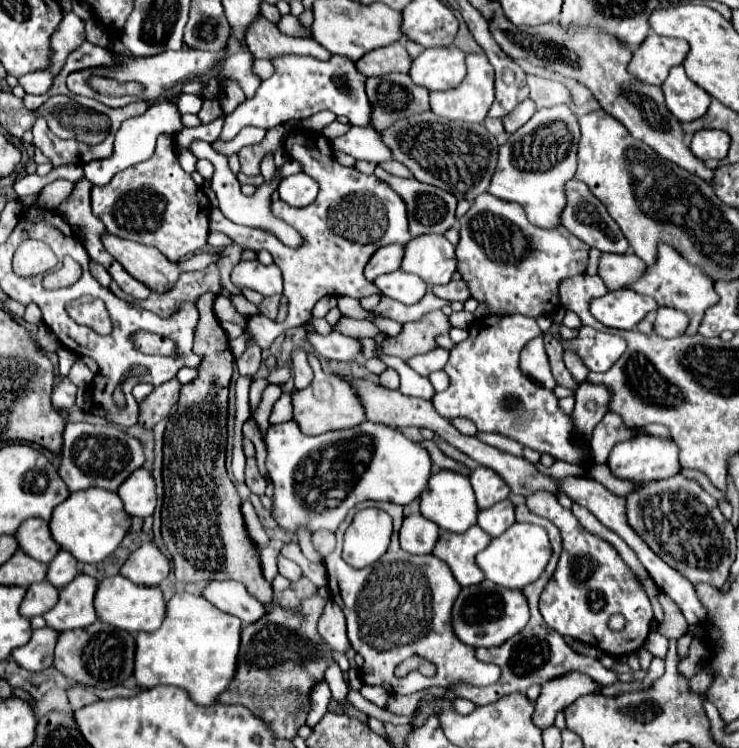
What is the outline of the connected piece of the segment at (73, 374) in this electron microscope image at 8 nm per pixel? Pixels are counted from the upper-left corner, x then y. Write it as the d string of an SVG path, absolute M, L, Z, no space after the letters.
M77 359L75 365L73 365L71 371L69 371L69 379L71 379L77 387L87 387L87 385L91 383L91 379L93 379L93 373L89 371L89 367L87 367L81 359Z

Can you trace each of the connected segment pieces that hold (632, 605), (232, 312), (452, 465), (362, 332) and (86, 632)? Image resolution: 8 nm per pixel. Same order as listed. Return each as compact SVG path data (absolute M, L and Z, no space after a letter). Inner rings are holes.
M535 491L535 495L527 495L527 507L535 515L549 519L563 537L559 567L539 599L539 611L545 623L563 637L569 635L577 641L589 643L617 659L639 651L651 631L653 609L645 589L637 581L637 575L625 565L617 549L605 539L587 533L571 509L561 507L557 497L549 491ZM611 615L625 617L625 627L619 633L609 629Z
M222 295L217 296L214 301L213 309L220 322L226 321L238 324L243 331L246 331L247 319L236 311L229 299L226 299Z
M423 439L421 445L429 451L431 461L433 461L433 465L435 465L437 469L449 469L449 471L455 471L455 473L461 473L461 475L469 475L469 469L467 469L465 465L449 459L447 455L443 455L443 453L439 451L439 447L435 445L435 441L425 441L425 439Z
M343 315L337 325L335 331L349 335L349 337L375 337L379 331L373 327L373 323L369 321L361 321L361 319L351 319L347 315Z
M97 621L91 627L59 633L53 665L59 673L63 673L67 679L73 679L77 685L107 689L121 685L125 679L133 675L133 657L135 657L133 635Z

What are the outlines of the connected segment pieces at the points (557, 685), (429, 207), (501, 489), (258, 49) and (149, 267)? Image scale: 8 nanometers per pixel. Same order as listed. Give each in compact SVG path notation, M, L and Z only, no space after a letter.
M571 671L571 675L563 675L563 679L551 679L551 683L541 685L541 695L535 701L535 725L545 729L553 725L555 715L571 705L575 699L587 693L601 691L599 683L593 679L587 679L587 675L579 675L577 671Z
M379 165L374 170L376 177L379 177L381 181L389 183L401 197L403 201L407 203L407 213L409 213L409 231L411 235L423 235L423 233L445 233L447 229L451 229L457 221L455 217L455 207L457 207L457 199L455 195L451 195L449 191L443 191L443 189L437 189L437 187L431 187L427 183L419 183L417 179L395 179L391 177L391 174L387 173Z
M477 467L469 475L475 497L477 497L477 507L487 509L499 501L503 501L511 491L505 485L505 481L491 469L487 467Z
M263 15L247 27L247 45L255 59L269 59L271 55L295 53L295 55L309 55L321 61L327 61L331 53L323 49L311 37L287 37L283 35L275 23L265 19Z
M103 235L103 243L105 243L105 249L125 267L127 273L131 273L131 277L135 277L137 281L141 281L143 285L147 285L151 291L155 293L167 293L171 291L171 287L177 283L179 275L183 271L191 271L191 269L203 269L207 267L209 263L213 263L217 259L217 255L193 255L185 261L179 261L179 263L171 263L167 257L163 257L155 247L149 247L149 245L139 245L135 241L127 241L127 239L121 239L121 237L115 237L115 235Z

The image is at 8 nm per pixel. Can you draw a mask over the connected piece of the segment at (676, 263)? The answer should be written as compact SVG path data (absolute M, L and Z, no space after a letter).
M659 243L657 263L647 267L645 275L637 283L633 283L631 289L653 297L659 303L659 307L673 307L673 309L687 313L689 315L689 326L685 332L687 335L697 333L697 327L701 325L705 311L719 301L717 293L713 291L713 281L707 275L703 275L703 271L699 267L689 265L673 247L669 247L665 243Z

